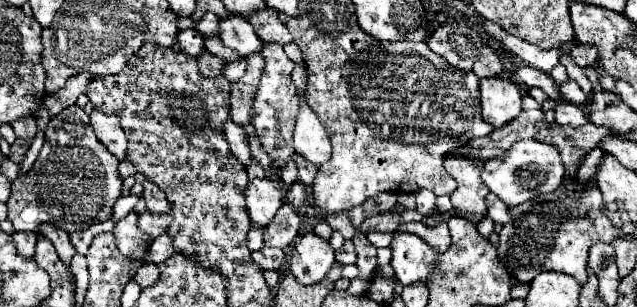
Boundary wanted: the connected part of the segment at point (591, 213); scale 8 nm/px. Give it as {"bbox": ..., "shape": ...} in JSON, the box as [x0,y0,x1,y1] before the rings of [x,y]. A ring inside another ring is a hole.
{"bbox":[497,187,619,285],"shape":[[[587,187],[581,199],[535,203],[527,213],[501,229],[497,253],[507,271],[519,283],[531,283],[541,271],[561,271],[583,285],[587,281],[587,253],[591,245],[597,241],[611,243],[617,235],[619,229],[615,229],[603,215],[601,191],[597,187]]]}

